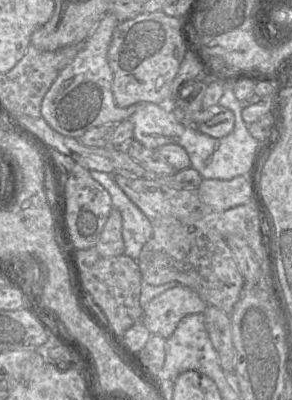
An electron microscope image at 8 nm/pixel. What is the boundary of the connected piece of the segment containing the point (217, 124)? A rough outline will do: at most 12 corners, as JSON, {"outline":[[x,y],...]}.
{"outline":[[220,105],[192,114],[192,128],[220,138],[230,134],[234,113]]}

